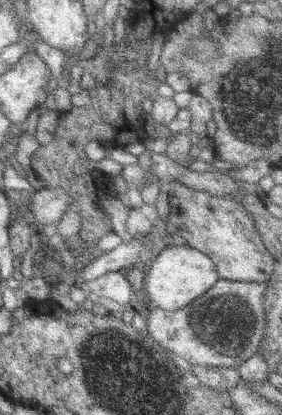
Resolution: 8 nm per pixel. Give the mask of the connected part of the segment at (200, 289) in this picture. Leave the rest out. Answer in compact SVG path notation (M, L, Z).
M186 245L165 247L156 260L149 263L143 281L144 295L150 299L150 308L178 311L208 291L219 279L214 262L204 253Z

